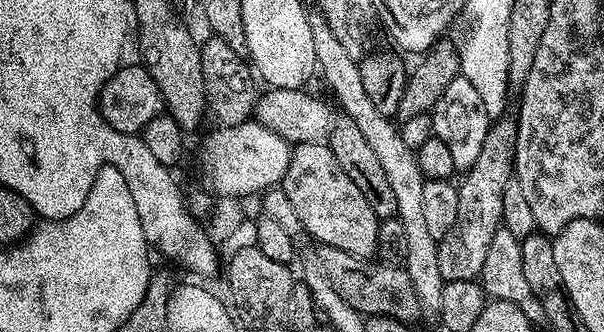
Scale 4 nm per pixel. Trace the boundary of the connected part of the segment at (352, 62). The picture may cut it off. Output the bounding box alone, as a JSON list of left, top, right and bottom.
[309,16,445,314]

